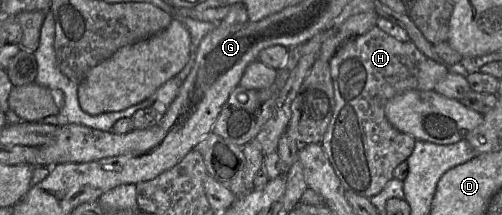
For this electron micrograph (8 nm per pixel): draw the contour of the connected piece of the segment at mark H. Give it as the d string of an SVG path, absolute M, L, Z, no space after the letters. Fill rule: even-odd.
M376 26L350 39L328 64L335 109L320 144L343 187L370 199L394 178L395 167L412 154L416 141L387 120L386 103L408 90L434 90L448 67L426 57L411 41L401 42Z

